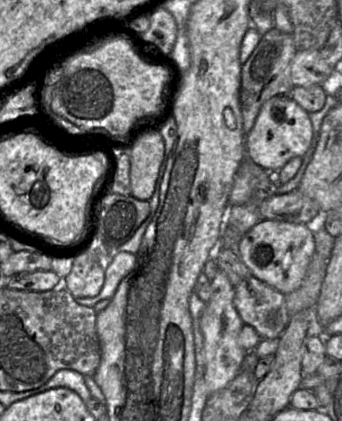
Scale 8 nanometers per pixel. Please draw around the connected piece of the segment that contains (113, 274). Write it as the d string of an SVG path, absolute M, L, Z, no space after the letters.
M115 252L105 268L105 283L101 292L92 298L74 298L75 301L87 307L95 306L99 301L112 299L121 282L135 267L136 254L130 252Z

